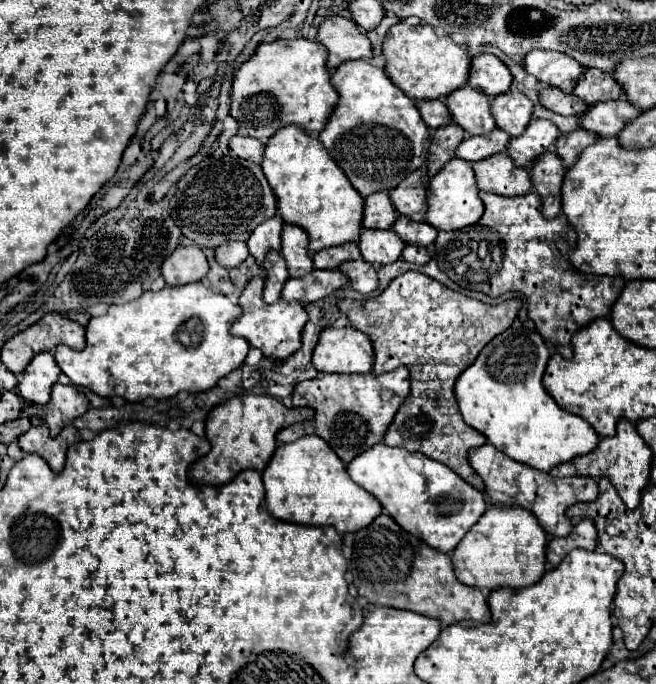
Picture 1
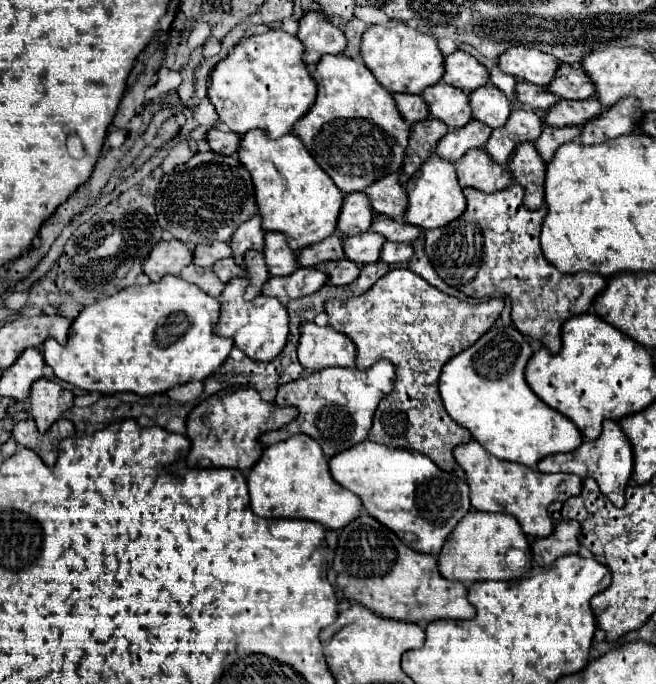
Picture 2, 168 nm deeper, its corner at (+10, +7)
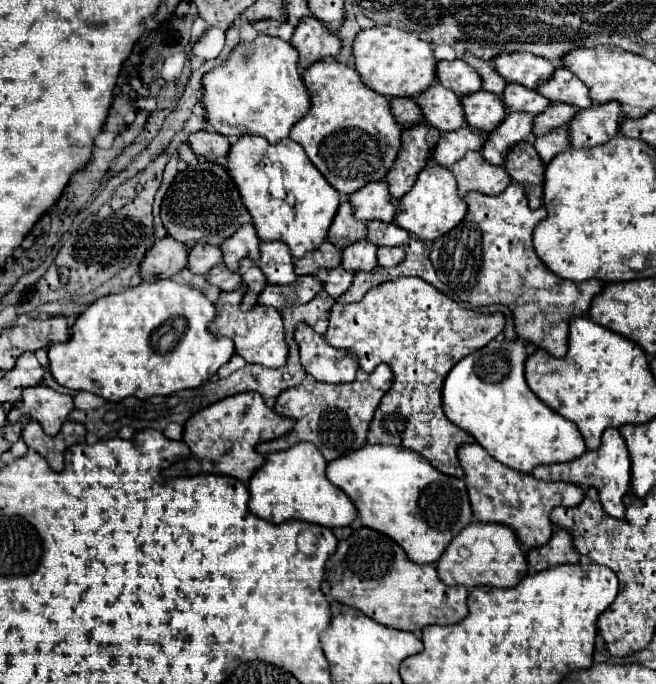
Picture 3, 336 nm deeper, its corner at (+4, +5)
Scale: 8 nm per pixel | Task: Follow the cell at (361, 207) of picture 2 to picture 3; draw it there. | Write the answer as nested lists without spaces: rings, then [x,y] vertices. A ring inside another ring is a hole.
[[[348,202],[340,204],[336,216],[334,216],[334,222],[328,230],[328,240],[334,242],[334,246],[338,246],[340,250],[344,250],[346,246],[358,242],[358,240],[364,240],[366,238],[366,224],[356,220],[354,218],[354,210]]]

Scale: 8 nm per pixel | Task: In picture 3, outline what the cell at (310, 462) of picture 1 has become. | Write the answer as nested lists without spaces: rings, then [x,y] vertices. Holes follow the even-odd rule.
[[[298,442],[288,450],[272,452],[266,458],[264,466],[250,478],[248,490],[250,512],[272,524],[282,524],[286,520],[304,520],[322,524],[326,528],[340,528],[350,526],[358,516],[350,498],[330,480],[326,480],[326,460],[310,442]]]

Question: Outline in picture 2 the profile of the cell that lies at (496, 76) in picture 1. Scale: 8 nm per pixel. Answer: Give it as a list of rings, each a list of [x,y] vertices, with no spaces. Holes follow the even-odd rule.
[[[460,50],[448,54],[444,58],[444,68],[446,74],[442,80],[450,86],[462,88],[464,92],[472,92],[488,84],[488,70],[472,54]]]

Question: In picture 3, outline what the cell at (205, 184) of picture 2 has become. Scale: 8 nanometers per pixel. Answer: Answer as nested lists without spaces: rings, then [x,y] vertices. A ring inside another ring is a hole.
[[[206,164],[204,168],[198,170],[180,172],[162,200],[160,216],[168,234],[178,242],[182,244],[206,242],[212,246],[220,246],[240,226],[252,222],[252,216],[248,214],[248,210],[240,200],[238,188],[234,186],[226,168],[218,164]]]

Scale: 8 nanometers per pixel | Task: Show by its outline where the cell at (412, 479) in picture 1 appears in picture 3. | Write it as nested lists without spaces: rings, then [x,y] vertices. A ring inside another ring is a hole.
[[[366,444],[330,462],[326,478],[354,502],[362,526],[394,538],[406,556],[418,564],[438,562],[450,540],[472,522],[464,480],[438,472],[426,458],[400,446]]]

